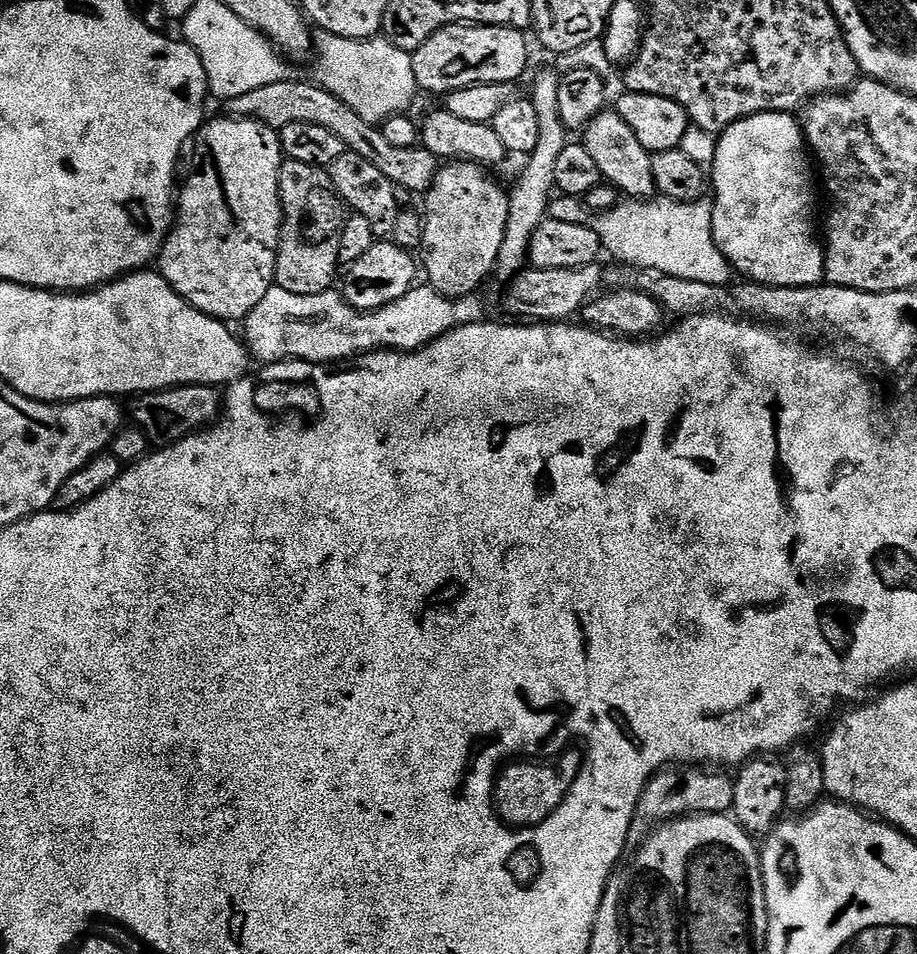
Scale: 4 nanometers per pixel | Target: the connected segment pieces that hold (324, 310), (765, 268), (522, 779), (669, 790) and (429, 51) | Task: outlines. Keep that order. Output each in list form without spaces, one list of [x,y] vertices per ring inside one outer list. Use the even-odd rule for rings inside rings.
[[[413,286],[398,302],[390,302],[376,312],[360,312],[344,300],[339,291],[329,290],[322,294],[290,294],[290,290],[272,287],[254,306],[254,310],[243,321],[243,339],[253,361],[261,365],[276,364],[279,360],[308,360],[311,364],[331,364],[348,362],[365,352],[391,350],[394,352],[414,352],[444,336],[448,332],[461,328],[463,324],[474,324],[485,319],[484,304],[479,295],[449,298],[435,292],[431,286]]]
[[[763,112],[742,118],[734,122],[716,141],[716,157],[710,166],[710,188],[716,191],[712,200],[712,225],[714,226],[714,242],[718,250],[728,259],[741,277],[754,284],[769,284],[775,288],[810,288],[824,280],[824,246],[818,239],[818,224],[812,221],[812,176],[808,173],[808,160],[804,134],[800,131],[800,121],[791,112]]]
[[[565,751],[555,762],[522,760],[503,767],[493,787],[498,817],[516,828],[532,828],[545,821],[561,805],[580,772],[583,757],[579,751],[572,751]]]
[[[669,766],[654,773],[650,782],[642,790],[642,798],[636,807],[636,813],[628,831],[629,845],[639,846],[643,844],[653,828],[659,828],[660,825],[667,824],[670,820],[678,820],[682,816],[693,814],[722,816],[731,813],[732,803],[734,802],[734,780],[731,775],[727,776],[724,772],[727,771],[713,770],[708,766]]]
[[[451,24],[442,30],[438,30],[429,40],[422,42],[422,46],[418,46],[418,50],[412,53],[412,61],[414,62],[414,78],[416,79],[417,89],[421,93],[424,92],[441,92],[447,94],[454,90],[462,90],[469,88],[475,84],[510,84],[515,85],[516,79],[523,74],[528,68],[528,40],[523,31],[518,28],[503,28],[502,26],[490,26],[489,24]]]

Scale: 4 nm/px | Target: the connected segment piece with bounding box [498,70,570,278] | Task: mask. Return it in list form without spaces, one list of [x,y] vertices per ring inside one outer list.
[[[555,71],[540,72],[532,84],[530,99],[534,111],[538,114],[538,146],[527,157],[524,169],[516,180],[516,186],[510,190],[508,205],[510,214],[506,218],[506,236],[502,238],[500,247],[499,271],[511,278],[525,267],[528,259],[528,247],[532,241],[534,230],[543,222],[548,214],[548,202],[553,199],[556,183],[554,182],[554,165],[558,163],[558,154],[570,142],[570,133],[562,123],[562,114],[558,114],[558,86],[560,76]]]

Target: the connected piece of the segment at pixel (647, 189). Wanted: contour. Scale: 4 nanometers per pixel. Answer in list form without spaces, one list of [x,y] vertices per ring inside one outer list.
[[[615,110],[599,112],[582,130],[582,143],[586,150],[590,150],[601,177],[618,193],[625,197],[628,195],[648,198],[656,192],[651,155],[644,149],[642,142],[638,142],[634,130],[630,130],[630,126],[622,122],[622,118]]]

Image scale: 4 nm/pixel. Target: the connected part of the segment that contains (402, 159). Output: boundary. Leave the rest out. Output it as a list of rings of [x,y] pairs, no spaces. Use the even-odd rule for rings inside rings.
[[[289,78],[282,82],[273,82],[271,86],[262,86],[251,94],[242,94],[242,98],[227,101],[227,115],[232,118],[256,120],[277,130],[291,124],[322,126],[322,130],[338,137],[347,151],[362,154],[362,158],[374,162],[374,166],[378,166],[378,170],[382,170],[382,174],[386,174],[386,178],[390,178],[390,182],[396,185],[397,189],[427,193],[438,171],[438,157],[430,154],[430,150],[423,146],[403,148],[386,142],[377,125],[358,118],[358,114],[354,114],[354,110],[346,106],[346,102],[334,98],[334,94],[330,94],[319,84],[305,80]]]

